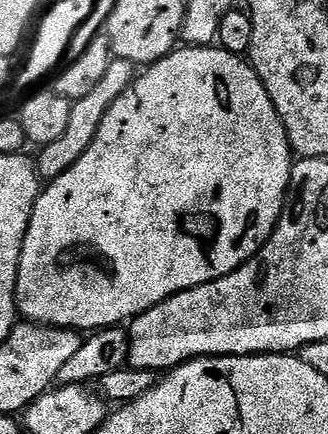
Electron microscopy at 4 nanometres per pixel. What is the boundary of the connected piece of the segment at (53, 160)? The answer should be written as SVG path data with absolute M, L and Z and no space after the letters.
M113 59L109 67L105 70L105 75L101 80L89 90L89 95L82 99L72 101L69 111L69 127L58 139L53 139L53 143L42 146L37 153L37 164L39 166L39 176L43 179L54 179L60 177L77 159L81 159L83 152L93 143L97 135L97 127L101 127L101 119L105 119L105 111L113 107L113 103L121 94L135 82L137 67L131 61L121 61Z

